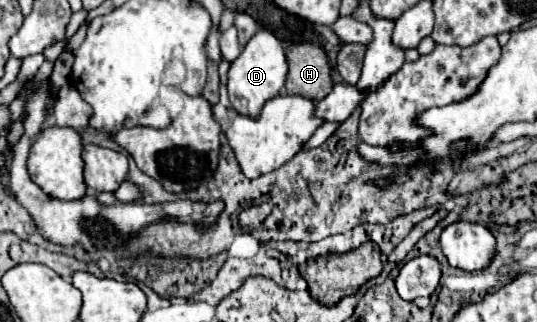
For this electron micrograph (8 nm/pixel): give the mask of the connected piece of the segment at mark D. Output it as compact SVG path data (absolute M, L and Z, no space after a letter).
M260 29L244 45L242 53L230 65L230 71L228 71L228 97L230 97L232 107L240 115L256 117L256 113L260 113L264 101L278 95L278 91L282 89L282 85L286 81L286 73L288 73L288 63L286 63L286 55L284 55L284 49L282 49L278 37L268 29Z

